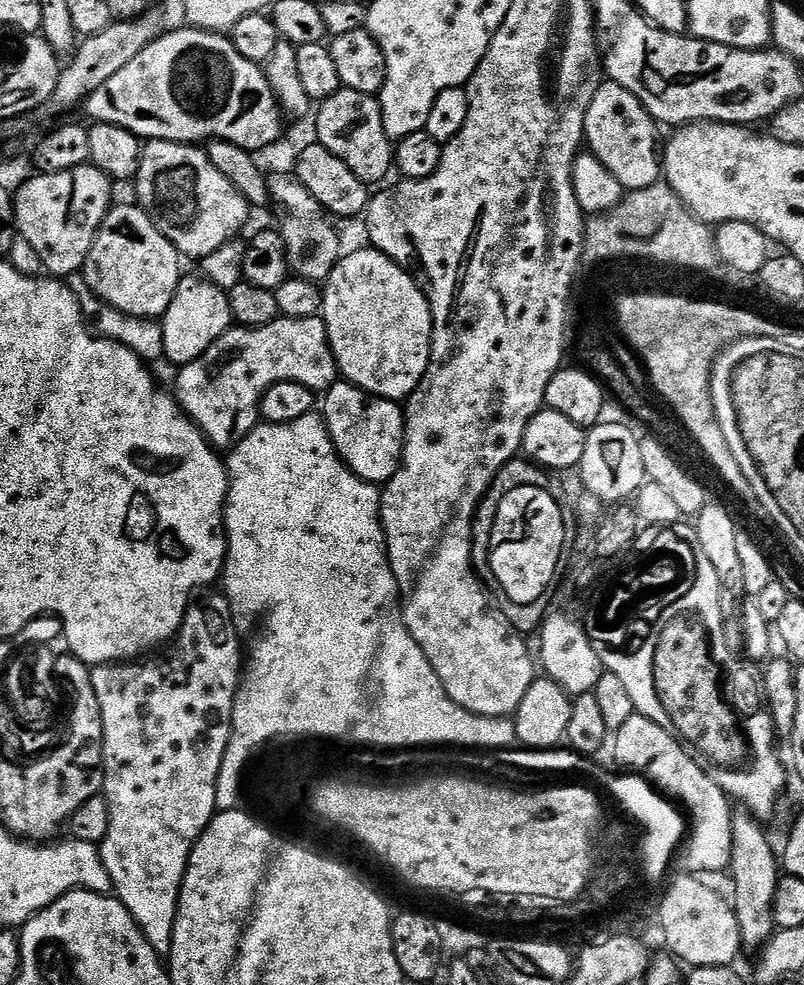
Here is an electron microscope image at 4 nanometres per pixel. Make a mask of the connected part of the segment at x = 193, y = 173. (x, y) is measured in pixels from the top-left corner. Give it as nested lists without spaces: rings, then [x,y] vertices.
[[[173,140],[147,141],[142,148],[135,184],[139,207],[179,250],[181,257],[193,256],[196,262],[214,254],[227,240],[237,239],[240,227],[248,220],[247,198],[214,166],[200,146],[176,144]]]

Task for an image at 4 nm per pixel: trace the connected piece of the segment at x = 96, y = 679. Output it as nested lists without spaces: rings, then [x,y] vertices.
[[[200,612],[193,618],[182,622],[179,635],[171,641],[168,653],[161,660],[143,662],[117,662],[114,664],[97,664],[91,669],[90,682],[94,686],[94,694],[98,698],[98,706],[102,714],[104,727],[104,787],[102,795],[108,801],[110,810],[110,826],[106,838],[99,845],[100,858],[112,879],[115,895],[128,907],[130,914],[136,919],[137,926],[143,930],[144,936],[152,943],[152,949],[161,954],[171,953],[172,931],[176,921],[176,911],[180,901],[180,887],[188,869],[188,859],[192,848],[200,840],[200,835],[208,829],[208,823],[218,811],[216,792],[220,782],[220,767],[224,765],[224,755],[228,749],[228,739],[232,737],[232,707],[236,705],[236,693],[242,682],[242,660],[240,664],[240,642],[231,623],[221,628],[208,629],[208,616]]]

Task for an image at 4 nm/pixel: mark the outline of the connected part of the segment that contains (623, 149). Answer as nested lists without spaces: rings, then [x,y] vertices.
[[[601,82],[586,110],[584,139],[591,155],[606,166],[606,170],[629,193],[646,190],[662,180],[662,156],[656,152],[657,121],[653,120],[642,102],[621,84]]]

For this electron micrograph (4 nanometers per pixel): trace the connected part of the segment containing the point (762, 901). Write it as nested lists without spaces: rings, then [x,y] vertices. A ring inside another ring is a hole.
[[[736,810],[732,814],[732,863],[730,873],[732,872],[732,892],[730,903],[738,918],[740,927],[740,942],[745,949],[756,948],[763,949],[764,945],[772,939],[774,935],[774,925],[772,918],[772,907],[775,900],[776,884],[782,877],[781,869],[778,867],[778,852],[772,849],[772,844],[768,841],[768,836],[764,833],[765,825],[760,823],[747,810]]]

